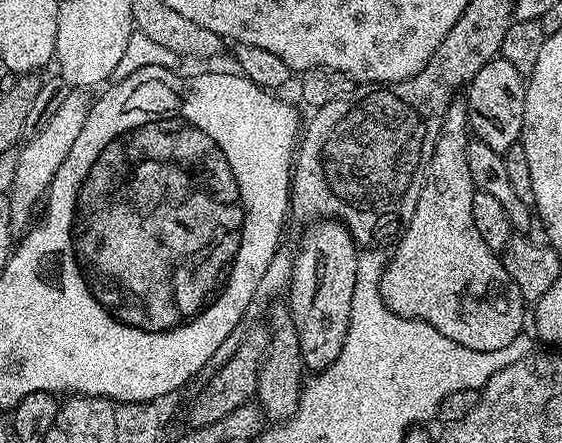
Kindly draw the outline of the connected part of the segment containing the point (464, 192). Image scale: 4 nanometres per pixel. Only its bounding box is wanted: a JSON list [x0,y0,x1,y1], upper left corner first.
[381,100,527,352]

